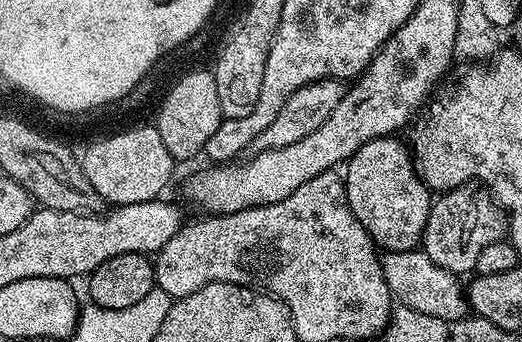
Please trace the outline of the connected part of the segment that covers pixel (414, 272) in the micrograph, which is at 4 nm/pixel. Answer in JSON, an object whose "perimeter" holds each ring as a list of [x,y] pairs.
{"perimeter":[[[423,249],[385,253],[380,267],[382,276],[386,276],[386,284],[393,299],[399,305],[414,308],[414,312],[426,312],[426,316],[440,318],[449,324],[469,313],[466,290],[461,279],[446,268],[434,264],[434,260],[430,260],[430,256],[426,256]]]}

